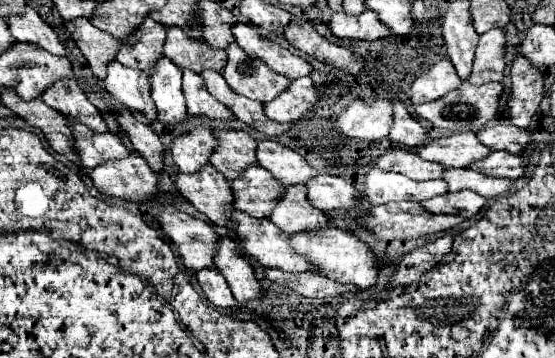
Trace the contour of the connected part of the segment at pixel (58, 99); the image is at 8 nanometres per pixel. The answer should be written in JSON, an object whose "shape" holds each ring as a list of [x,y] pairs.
{"shape":[[[75,79],[57,81],[51,89],[47,89],[41,95],[41,99],[49,107],[53,107],[61,115],[65,115],[67,119],[75,119],[75,121],[91,127],[91,131],[95,131],[95,133],[109,131],[101,113],[99,113],[99,109],[95,105],[91,105],[91,101],[79,89]]]}

